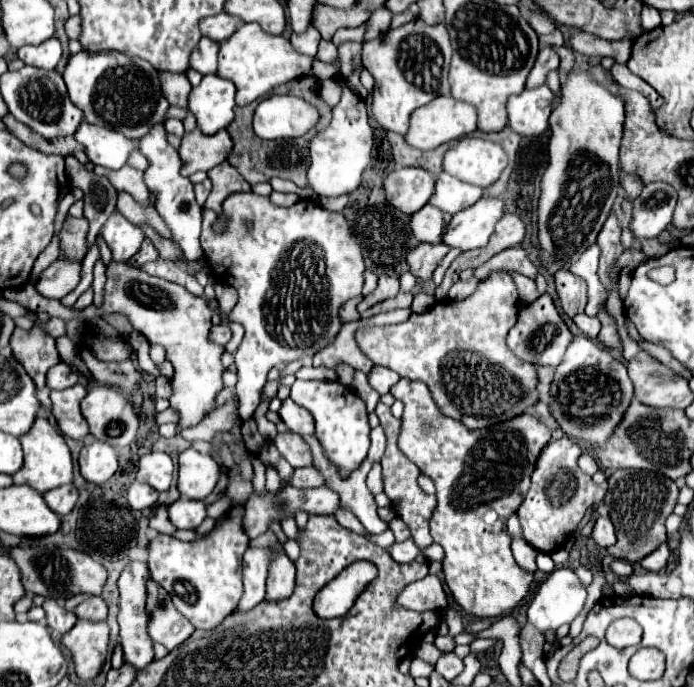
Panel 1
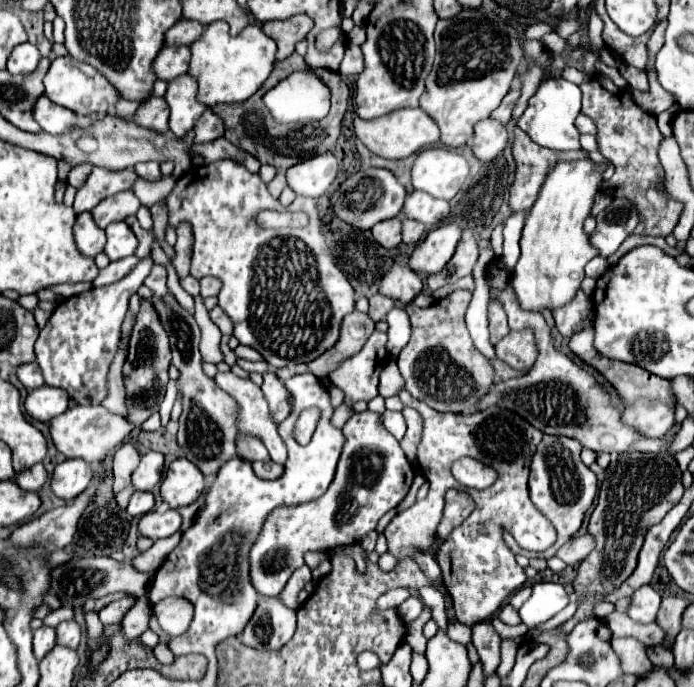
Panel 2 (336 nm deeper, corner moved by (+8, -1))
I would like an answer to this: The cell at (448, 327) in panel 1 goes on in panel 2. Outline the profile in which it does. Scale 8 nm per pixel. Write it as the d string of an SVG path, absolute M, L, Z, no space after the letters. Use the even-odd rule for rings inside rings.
M455 290L451 296L431 304L429 308L419 308L413 302L405 306L409 318L411 318L411 340L409 344L401 350L397 364L399 364L399 372L405 380L405 390L425 402L427 406L439 410L439 412L453 412L453 414L469 414L469 412L477 412L477 402L491 390L491 386L495 384L495 370L491 366L491 362L473 346L471 336L467 332L465 326L465 310L467 304L471 300L471 294L467 290Z

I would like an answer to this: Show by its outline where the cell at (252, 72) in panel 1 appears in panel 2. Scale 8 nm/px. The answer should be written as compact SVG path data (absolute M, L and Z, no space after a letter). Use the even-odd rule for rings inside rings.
M211 22L201 38L191 44L189 74L199 82L199 102L205 102L207 106L221 102L245 102L261 88L261 84L271 74L275 54L277 44L269 36L265 36L259 26L249 24L239 36L231 36L227 22Z

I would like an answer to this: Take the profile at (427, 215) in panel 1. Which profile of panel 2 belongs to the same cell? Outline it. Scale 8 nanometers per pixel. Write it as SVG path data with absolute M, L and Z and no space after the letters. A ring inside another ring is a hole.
M391 218L391 220L383 220L377 226L373 226L371 232L373 232L373 238L381 246L385 246L385 248L397 248L401 244L401 240L403 240L401 228L403 228L401 218Z

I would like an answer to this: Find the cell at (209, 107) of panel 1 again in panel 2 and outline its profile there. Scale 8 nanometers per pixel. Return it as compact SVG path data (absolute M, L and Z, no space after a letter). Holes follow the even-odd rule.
M189 74L169 82L165 100L171 108L169 128L179 138L185 136L185 132L189 132L195 126L197 118L201 118L201 114L207 110L205 104L197 102L197 80Z

